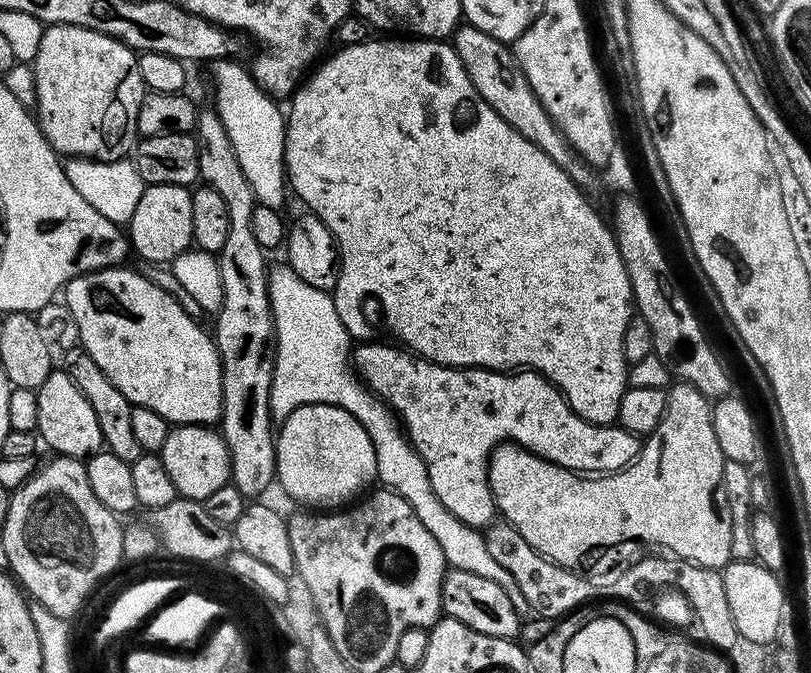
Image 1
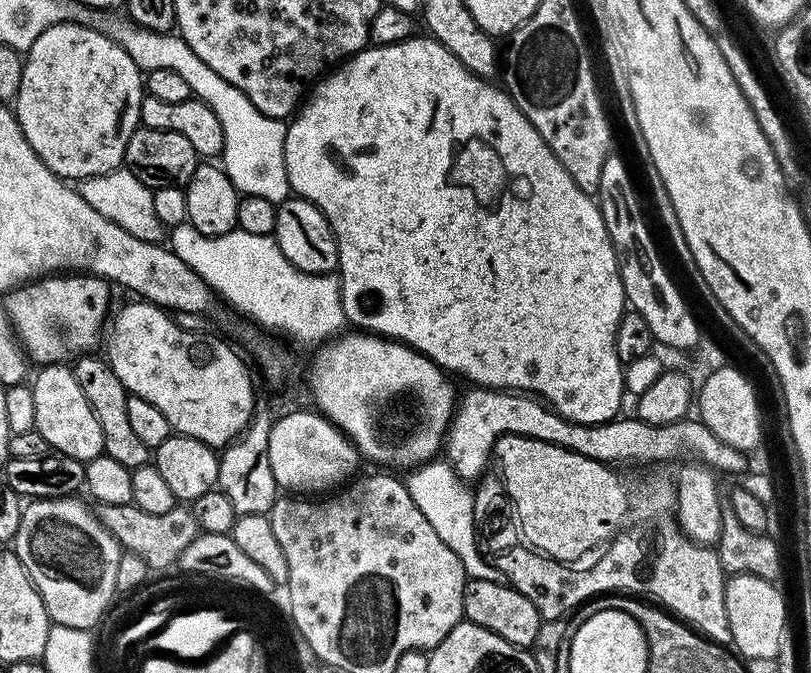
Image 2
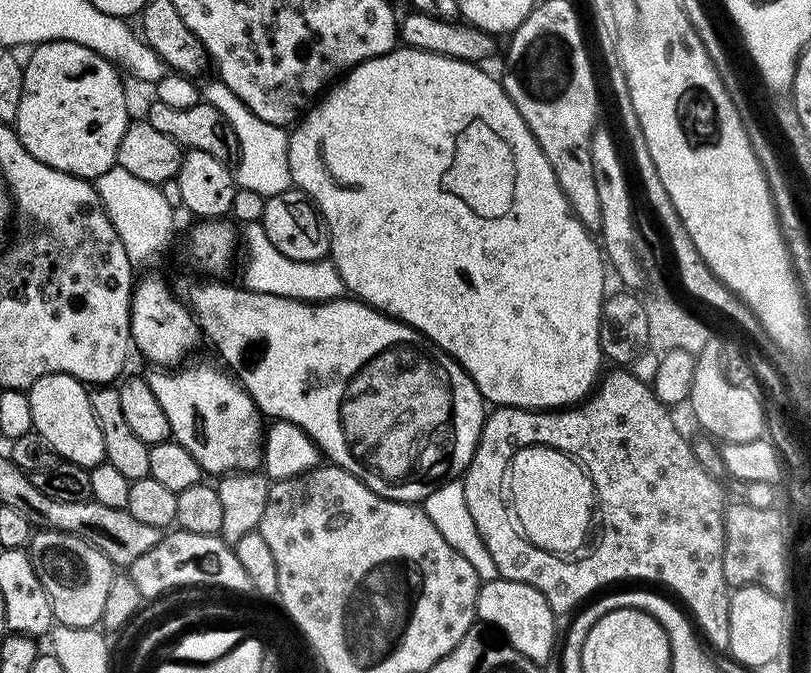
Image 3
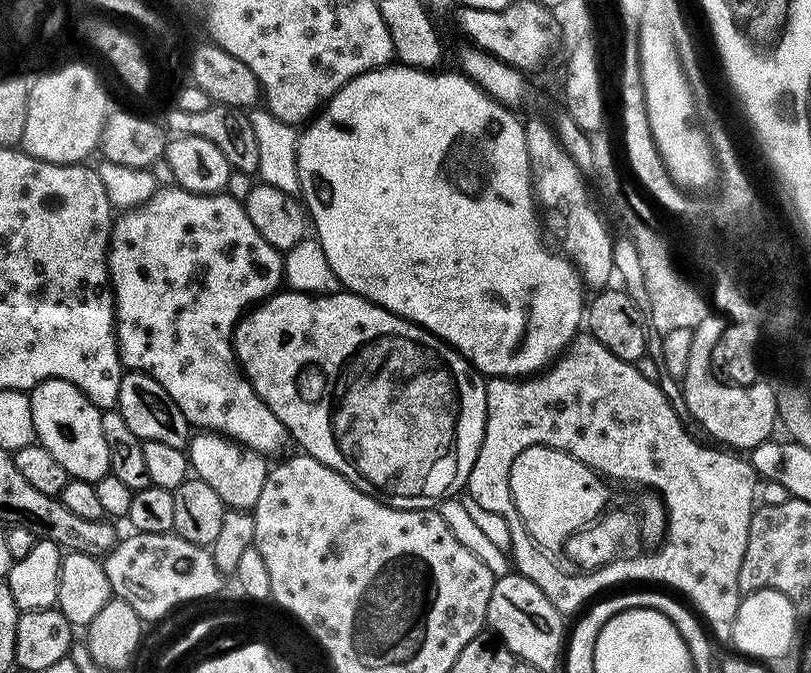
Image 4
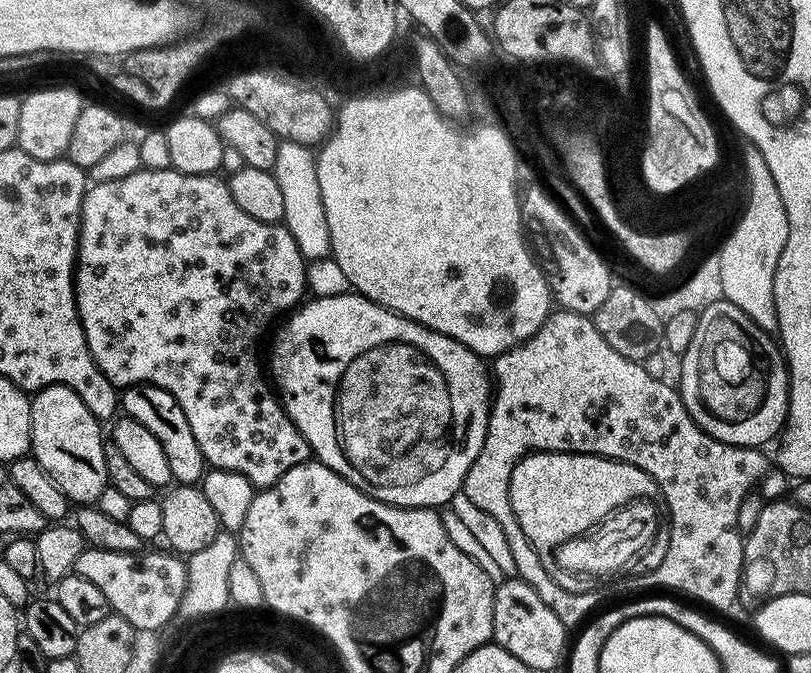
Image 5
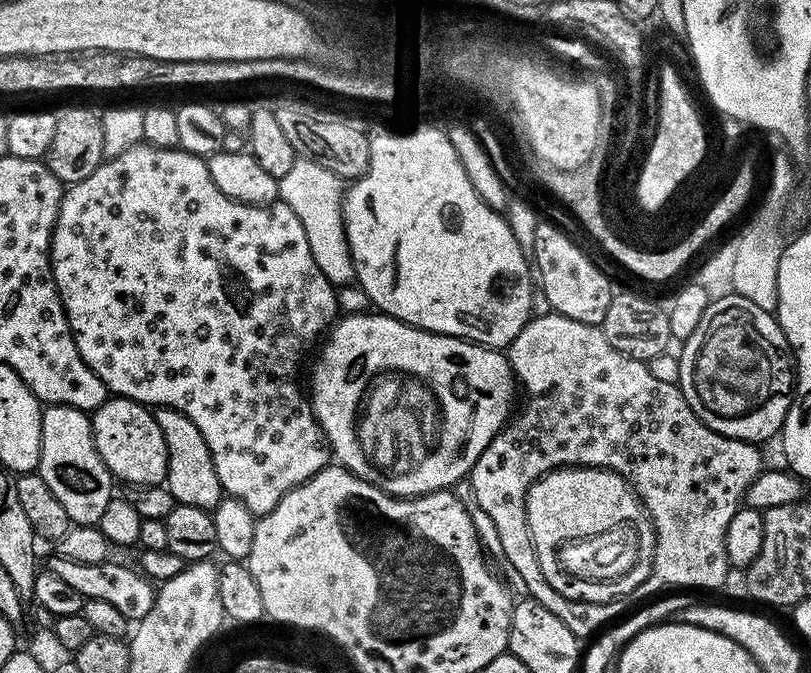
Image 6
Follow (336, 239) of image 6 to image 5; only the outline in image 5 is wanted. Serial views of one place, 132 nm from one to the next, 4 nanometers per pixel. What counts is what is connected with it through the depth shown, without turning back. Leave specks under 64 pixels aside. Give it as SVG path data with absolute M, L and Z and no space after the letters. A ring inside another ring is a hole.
M280 140L278 158L272 167L272 176L282 189L286 210L283 225L288 233L298 242L298 250L305 261L321 260L330 255L330 226L326 226L326 210L322 206L322 194L318 190L318 170L313 149L307 144Z

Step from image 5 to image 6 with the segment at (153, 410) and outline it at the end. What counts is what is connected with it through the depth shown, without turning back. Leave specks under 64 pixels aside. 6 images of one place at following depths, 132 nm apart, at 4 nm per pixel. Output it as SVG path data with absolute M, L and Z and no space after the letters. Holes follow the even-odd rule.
M156 408L154 415L162 430L162 438L166 438L166 450L168 451L166 487L170 490L170 494L174 494L177 504L198 506L209 510L215 508L216 503L222 499L222 489L218 482L218 474L214 470L214 462L210 458L210 446L206 446L206 438L202 438L202 430L198 430L198 426L194 426L194 422L190 422L190 418L186 418L186 414L173 408Z

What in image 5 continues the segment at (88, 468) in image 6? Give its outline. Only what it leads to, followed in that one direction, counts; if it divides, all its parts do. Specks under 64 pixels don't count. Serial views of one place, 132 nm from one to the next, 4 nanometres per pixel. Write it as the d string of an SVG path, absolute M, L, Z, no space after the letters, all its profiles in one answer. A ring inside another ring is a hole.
M61 384L46 386L31 397L32 423L31 455L54 478L58 490L66 494L66 498L76 506L95 505L102 490L109 488L106 474L106 454L104 445L106 436L100 433L101 421L90 414L86 402L78 398L74 390Z

